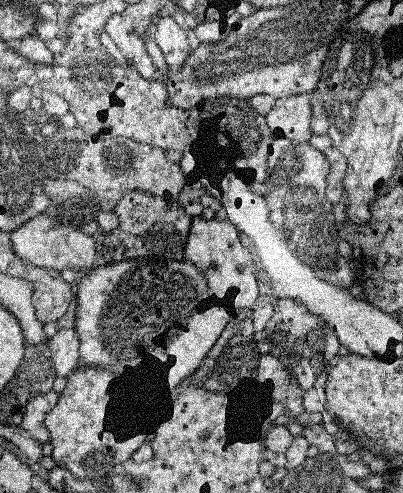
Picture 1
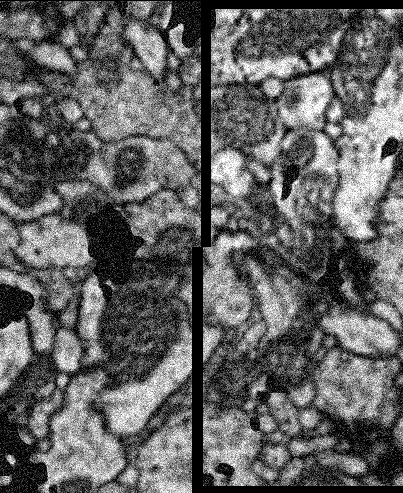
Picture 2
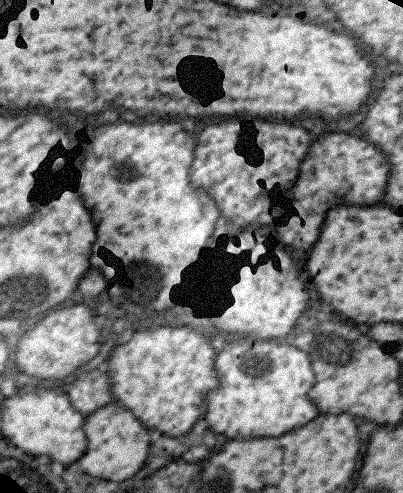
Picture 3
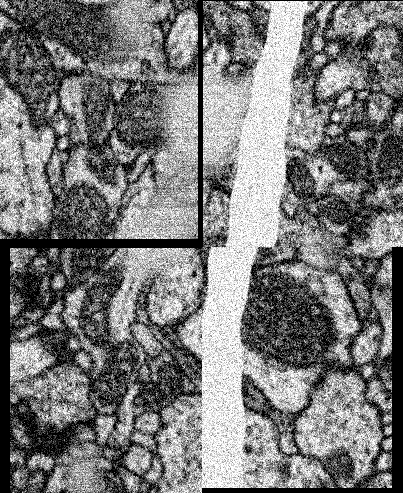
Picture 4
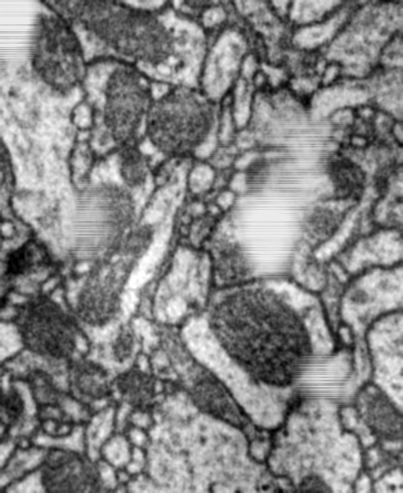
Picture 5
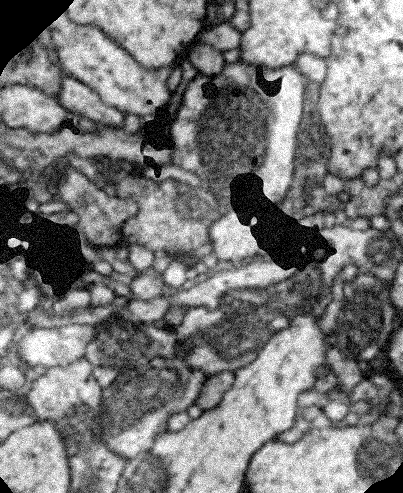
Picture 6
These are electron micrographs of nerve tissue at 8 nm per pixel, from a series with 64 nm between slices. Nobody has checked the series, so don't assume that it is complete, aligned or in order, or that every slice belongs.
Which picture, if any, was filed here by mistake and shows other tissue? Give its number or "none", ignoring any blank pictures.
3

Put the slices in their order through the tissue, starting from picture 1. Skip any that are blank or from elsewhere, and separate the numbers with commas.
1, 2, 4, 5, 6

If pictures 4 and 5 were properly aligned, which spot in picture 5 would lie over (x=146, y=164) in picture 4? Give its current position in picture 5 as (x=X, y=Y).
(x=176, y=170)

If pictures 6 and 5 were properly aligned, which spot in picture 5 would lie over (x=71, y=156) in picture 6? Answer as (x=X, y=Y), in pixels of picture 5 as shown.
(x=354, y=203)

